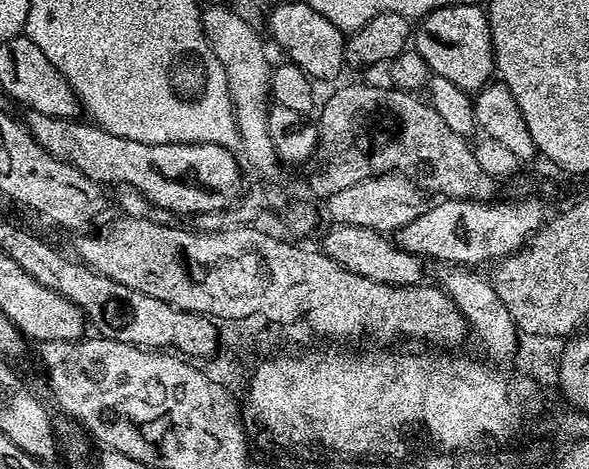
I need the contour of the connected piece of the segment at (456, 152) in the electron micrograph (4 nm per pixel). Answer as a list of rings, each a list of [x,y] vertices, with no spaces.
[[[354,82],[351,86],[342,86],[339,90],[334,90],[326,98],[326,103],[321,103],[320,113],[316,118],[316,138],[320,143],[320,154],[322,150],[323,162],[319,164],[318,171],[310,178],[310,190],[315,194],[313,197],[318,200],[325,200],[330,198],[336,192],[340,192],[340,188],[348,188],[354,182],[363,182],[365,178],[378,178],[381,174],[386,173],[406,173],[413,174],[416,172],[418,178],[416,180],[417,185],[421,187],[423,191],[429,192],[431,190],[434,194],[442,194],[443,199],[447,198],[467,198],[473,202],[488,202],[495,197],[494,194],[500,186],[499,179],[493,178],[488,172],[484,172],[480,168],[480,163],[477,162],[476,156],[474,155],[474,147],[463,135],[452,132],[452,128],[448,128],[448,124],[444,124],[444,119],[440,116],[440,112],[436,112],[432,107],[430,107],[429,101],[423,100],[422,102],[417,93],[411,92],[409,90],[395,90],[393,88],[387,88],[385,90],[382,86],[365,86],[362,82]]]

